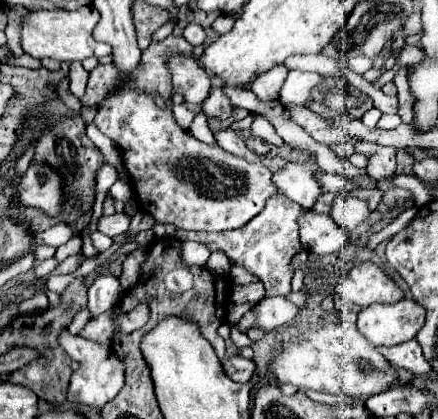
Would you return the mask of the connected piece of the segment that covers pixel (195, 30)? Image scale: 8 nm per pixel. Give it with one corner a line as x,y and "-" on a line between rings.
191,22
191,24
187,24
187,28
185,28
185,32
183,32
183,38
185,38
191,46
201,46
203,40
205,40
205,32
203,32
203,28
201,28
199,24

